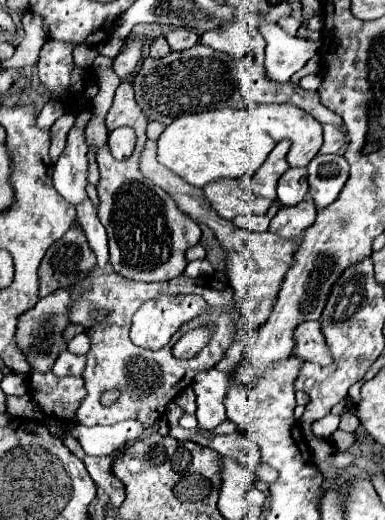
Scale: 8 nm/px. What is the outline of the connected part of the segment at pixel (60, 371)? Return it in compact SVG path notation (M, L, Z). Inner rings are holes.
M63 350L53 366L55 376L83 376L85 356L75 356L69 350Z

